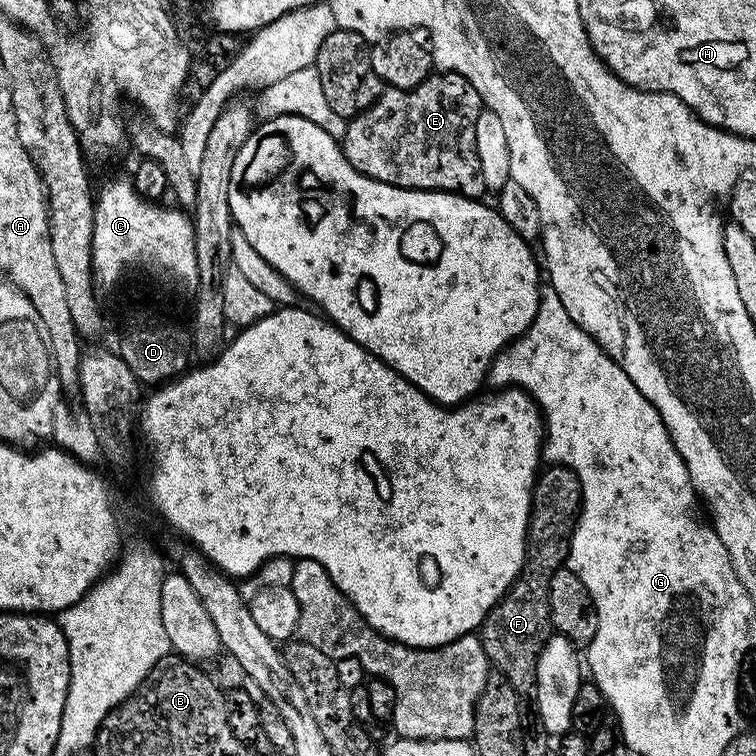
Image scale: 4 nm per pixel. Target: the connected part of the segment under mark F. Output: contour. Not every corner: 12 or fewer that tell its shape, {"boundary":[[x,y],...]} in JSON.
{"boundary":[[578,474],[532,487],[528,555],[478,629],[488,663],[536,687],[553,631],[550,578],[580,516]]}

